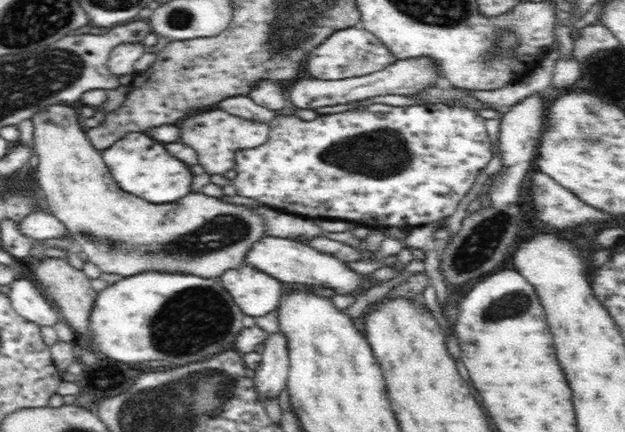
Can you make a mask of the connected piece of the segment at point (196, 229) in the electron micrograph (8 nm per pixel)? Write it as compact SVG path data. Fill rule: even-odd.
M53 104L42 109L38 113L34 113L31 118L32 122L32 136L33 142L33 154L38 157L37 166L37 178L38 187L42 190L42 195L46 198L46 205L50 208L50 213L64 225L67 230L67 234L70 234L76 250L80 250L86 254L87 261L95 264L102 273L108 274L120 274L120 276L134 276L134 274L142 274L146 270L162 270L162 272L170 272L170 274L194 274L202 278L214 278L220 276L225 270L236 268L243 264L246 258L246 254L249 253L250 246L254 246L255 242L264 238L268 232L265 230L265 224L262 223L261 216L258 216L257 212L252 212L246 206L232 206L232 204L223 204L218 202L216 198L205 196L204 194L188 194L188 196L182 197L176 202L170 202L166 205L154 205L153 203L138 198L136 196L127 194L122 191L114 179L112 174L105 165L99 149L94 148L94 145L90 144L90 139L84 131L84 125L80 116L80 111L70 104Z

